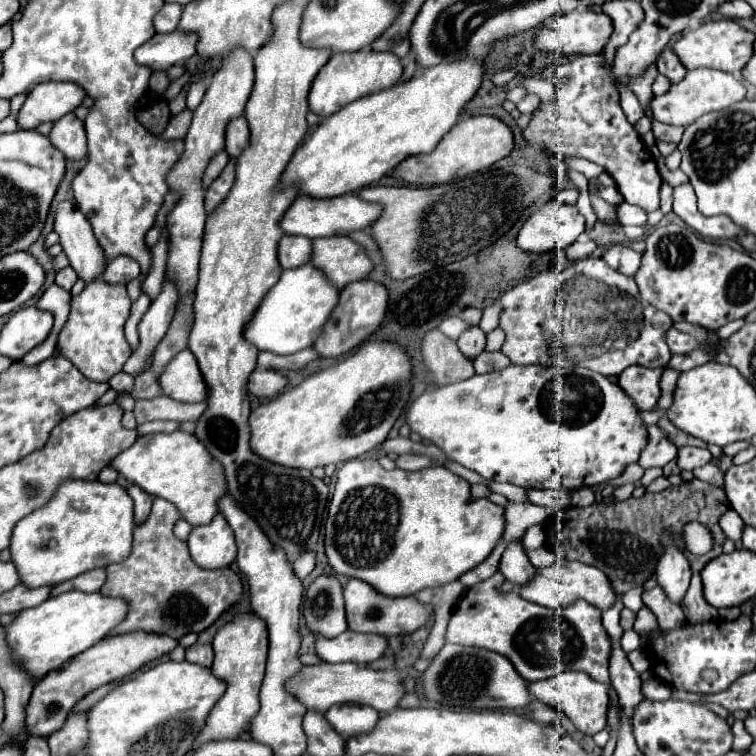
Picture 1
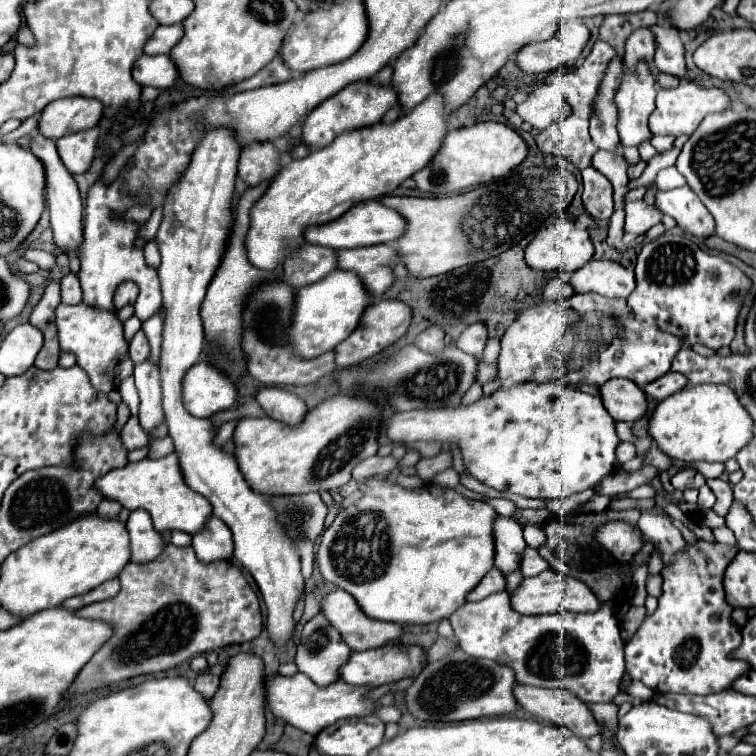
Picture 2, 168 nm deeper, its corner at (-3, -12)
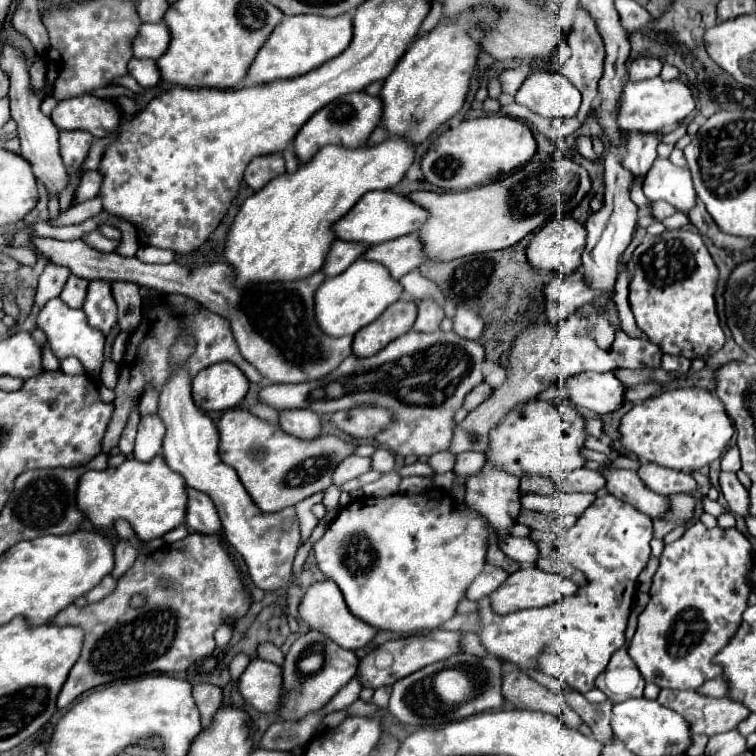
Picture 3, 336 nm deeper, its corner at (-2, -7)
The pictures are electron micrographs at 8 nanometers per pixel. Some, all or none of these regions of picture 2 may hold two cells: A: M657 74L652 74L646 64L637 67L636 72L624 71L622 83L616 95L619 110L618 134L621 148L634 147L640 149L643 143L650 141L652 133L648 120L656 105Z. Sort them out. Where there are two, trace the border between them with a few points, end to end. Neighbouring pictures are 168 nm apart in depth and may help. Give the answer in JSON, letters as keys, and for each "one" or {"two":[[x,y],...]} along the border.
{"A":"one"}

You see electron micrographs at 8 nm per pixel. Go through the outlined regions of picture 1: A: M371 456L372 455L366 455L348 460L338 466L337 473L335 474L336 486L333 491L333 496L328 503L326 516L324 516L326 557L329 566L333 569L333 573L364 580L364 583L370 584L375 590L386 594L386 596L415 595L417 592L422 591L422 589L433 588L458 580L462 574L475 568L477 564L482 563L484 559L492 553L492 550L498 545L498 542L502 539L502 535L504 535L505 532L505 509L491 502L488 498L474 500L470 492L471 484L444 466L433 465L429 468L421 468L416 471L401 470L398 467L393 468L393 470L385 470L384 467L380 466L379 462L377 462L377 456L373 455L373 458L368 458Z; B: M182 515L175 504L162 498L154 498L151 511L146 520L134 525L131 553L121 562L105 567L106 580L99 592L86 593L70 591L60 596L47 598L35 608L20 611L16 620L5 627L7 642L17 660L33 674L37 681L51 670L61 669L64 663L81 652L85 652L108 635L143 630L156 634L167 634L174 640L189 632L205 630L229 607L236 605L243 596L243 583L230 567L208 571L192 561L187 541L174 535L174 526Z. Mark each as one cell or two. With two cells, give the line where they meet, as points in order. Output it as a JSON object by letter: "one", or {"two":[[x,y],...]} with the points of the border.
{"A":"one","B":{"two":[[99,590],[104,595],[122,597],[128,603],[128,611],[125,617],[109,634]]}}

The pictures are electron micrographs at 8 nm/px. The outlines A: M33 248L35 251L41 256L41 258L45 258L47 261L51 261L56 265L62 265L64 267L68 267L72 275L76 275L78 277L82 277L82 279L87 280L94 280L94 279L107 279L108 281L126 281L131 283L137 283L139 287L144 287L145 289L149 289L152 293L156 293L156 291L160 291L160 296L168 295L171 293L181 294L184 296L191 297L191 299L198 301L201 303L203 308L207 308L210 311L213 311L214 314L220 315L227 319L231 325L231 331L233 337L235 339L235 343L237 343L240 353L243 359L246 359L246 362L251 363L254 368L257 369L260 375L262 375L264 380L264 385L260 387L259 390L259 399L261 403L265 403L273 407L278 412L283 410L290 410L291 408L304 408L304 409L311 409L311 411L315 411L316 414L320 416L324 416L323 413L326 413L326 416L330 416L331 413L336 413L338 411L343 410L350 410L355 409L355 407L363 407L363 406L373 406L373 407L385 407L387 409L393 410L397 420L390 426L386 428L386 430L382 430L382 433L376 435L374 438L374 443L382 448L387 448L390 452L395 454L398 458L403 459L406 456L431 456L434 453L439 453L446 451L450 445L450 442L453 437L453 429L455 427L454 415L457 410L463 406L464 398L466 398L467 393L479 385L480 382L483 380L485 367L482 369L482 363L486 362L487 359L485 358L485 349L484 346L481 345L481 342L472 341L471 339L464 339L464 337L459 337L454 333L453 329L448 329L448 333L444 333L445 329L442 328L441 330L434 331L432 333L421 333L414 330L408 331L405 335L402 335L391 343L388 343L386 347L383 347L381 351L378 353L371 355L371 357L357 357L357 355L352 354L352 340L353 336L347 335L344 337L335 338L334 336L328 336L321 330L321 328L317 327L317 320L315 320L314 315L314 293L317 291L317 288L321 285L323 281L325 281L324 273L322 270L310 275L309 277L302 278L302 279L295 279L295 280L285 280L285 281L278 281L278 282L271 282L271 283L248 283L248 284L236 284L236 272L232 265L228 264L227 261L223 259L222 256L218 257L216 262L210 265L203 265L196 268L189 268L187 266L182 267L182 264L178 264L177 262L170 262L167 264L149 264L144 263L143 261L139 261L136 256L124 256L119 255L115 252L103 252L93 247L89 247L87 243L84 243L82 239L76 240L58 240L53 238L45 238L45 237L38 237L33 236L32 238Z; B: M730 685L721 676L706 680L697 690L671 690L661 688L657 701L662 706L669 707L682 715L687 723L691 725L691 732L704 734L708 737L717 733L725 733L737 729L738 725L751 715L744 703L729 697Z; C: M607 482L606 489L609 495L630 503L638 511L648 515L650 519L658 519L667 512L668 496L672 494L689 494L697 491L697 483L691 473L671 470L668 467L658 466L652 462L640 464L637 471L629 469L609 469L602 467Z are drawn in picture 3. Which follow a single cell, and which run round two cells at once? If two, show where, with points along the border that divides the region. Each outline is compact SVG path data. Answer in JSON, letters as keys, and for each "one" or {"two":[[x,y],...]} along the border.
{"A":{"two":[[351,354],[346,356],[330,372],[319,378],[296,383],[266,384]]},"B":{"two":[[697,690],[698,693],[710,696],[728,696]]},"C":{"two":[[637,471],[638,477],[649,489],[656,493],[664,494],[667,497]]}}

